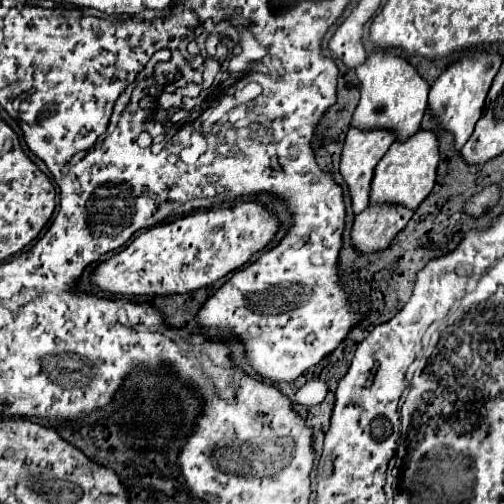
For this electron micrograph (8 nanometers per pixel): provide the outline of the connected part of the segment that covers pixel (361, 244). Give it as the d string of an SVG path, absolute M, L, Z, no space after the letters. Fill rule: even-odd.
M395 205L367 207L355 217L351 227L351 241L357 253L383 251L393 237L407 225L413 211Z

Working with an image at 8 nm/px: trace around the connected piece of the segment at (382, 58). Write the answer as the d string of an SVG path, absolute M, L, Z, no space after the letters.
M373 53L367 57L363 65L355 69L355 73L361 81L361 99L353 113L351 125L359 127L361 131L371 129L393 131L395 139L401 143L421 129L421 121L427 111L429 85L403 57L389 53Z

